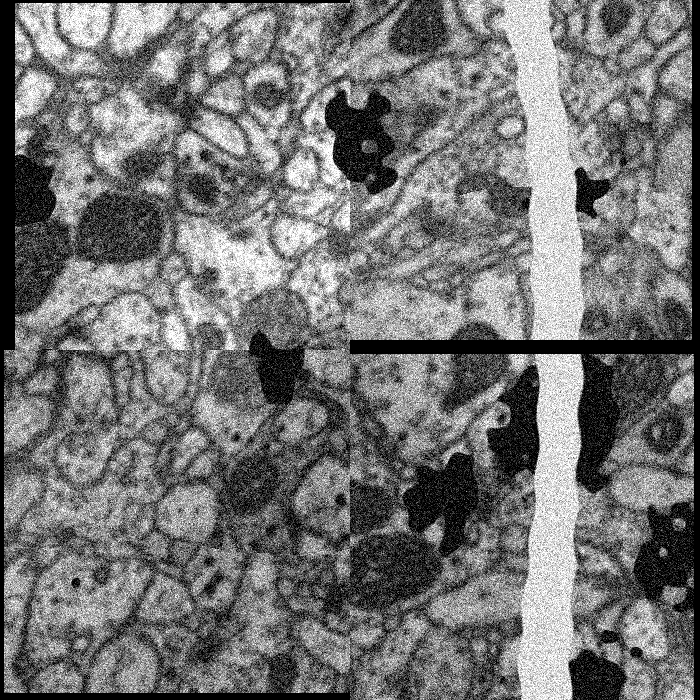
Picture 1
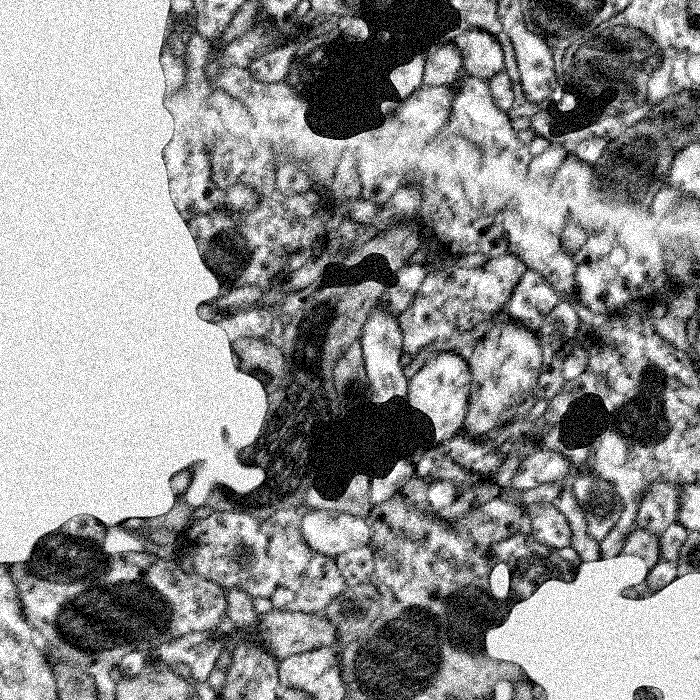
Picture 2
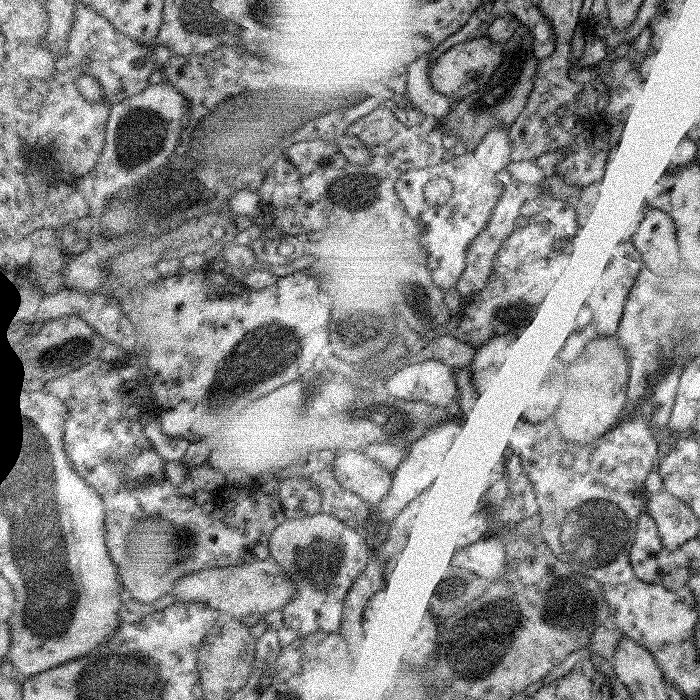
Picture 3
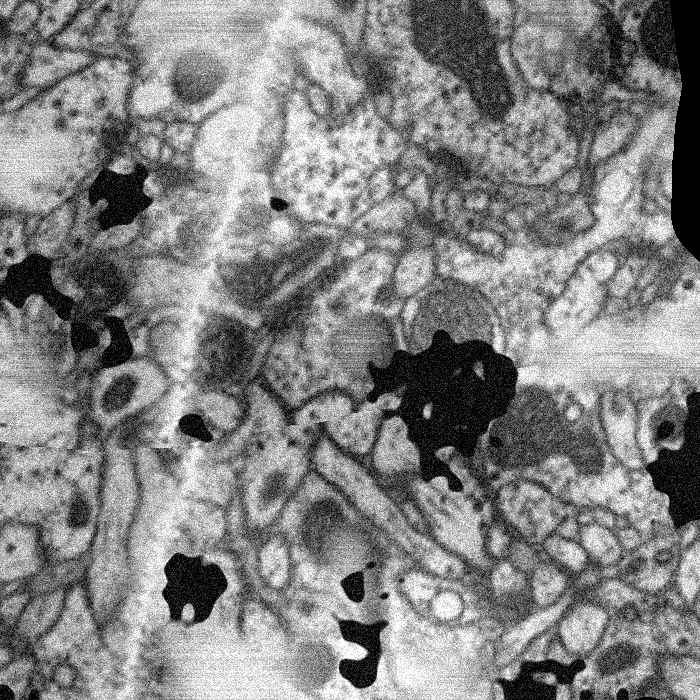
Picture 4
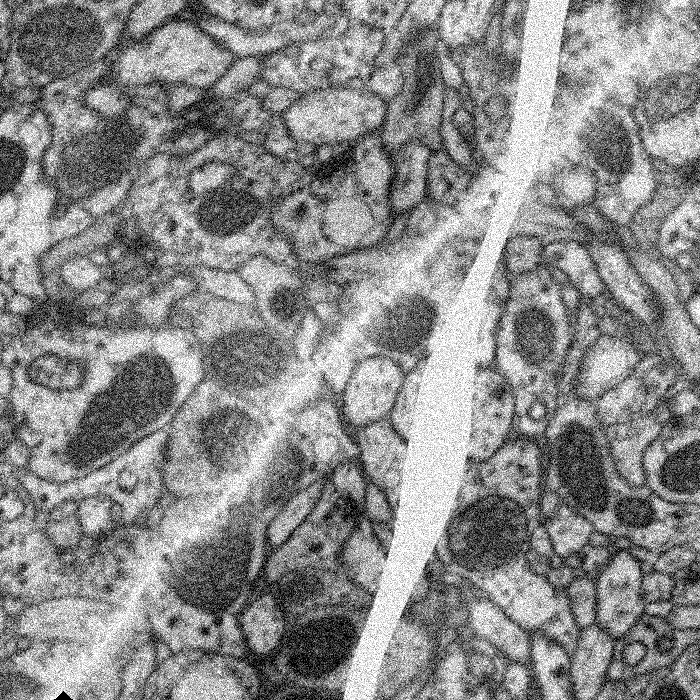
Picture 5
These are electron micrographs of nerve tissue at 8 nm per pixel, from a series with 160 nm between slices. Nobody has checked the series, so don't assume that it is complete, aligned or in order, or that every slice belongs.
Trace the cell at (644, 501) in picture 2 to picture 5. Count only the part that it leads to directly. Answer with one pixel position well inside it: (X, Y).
(693, 461)

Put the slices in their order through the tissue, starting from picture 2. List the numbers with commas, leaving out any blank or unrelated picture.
2, 1, 3, 5, 4

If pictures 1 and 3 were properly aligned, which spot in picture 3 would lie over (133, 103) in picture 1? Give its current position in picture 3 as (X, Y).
(589, 474)

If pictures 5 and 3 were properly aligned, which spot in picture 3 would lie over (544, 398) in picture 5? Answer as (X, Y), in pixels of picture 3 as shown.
(656, 397)

